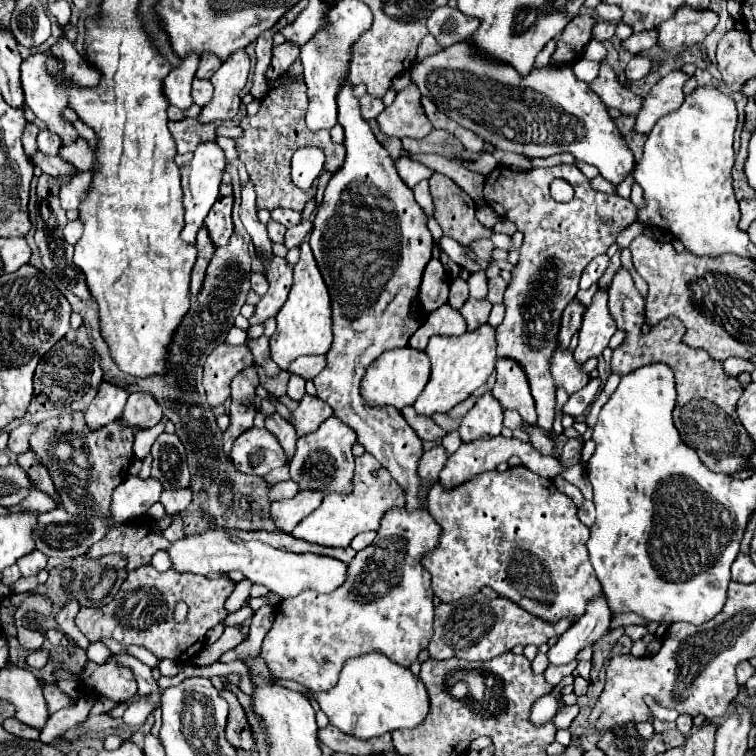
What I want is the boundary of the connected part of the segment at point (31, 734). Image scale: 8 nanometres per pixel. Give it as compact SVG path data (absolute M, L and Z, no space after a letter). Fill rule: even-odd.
M6 719L6 721L2 723L2 727L4 727L8 733L12 733L12 735L16 735L16 737L22 737L22 739L38 739L38 735L40 735L38 729L28 727L28 725L24 725L24 723L16 721L16 719Z

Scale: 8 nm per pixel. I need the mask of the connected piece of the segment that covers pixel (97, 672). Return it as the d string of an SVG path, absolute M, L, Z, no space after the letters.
M110 659L106 665L86 663L80 675L82 687L94 695L106 695L118 703L130 701L138 693L138 683L128 669L116 667Z

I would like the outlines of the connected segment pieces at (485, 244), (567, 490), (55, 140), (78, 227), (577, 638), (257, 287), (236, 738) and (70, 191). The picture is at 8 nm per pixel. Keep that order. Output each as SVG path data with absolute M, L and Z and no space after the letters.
M483 238L473 241L469 247L478 258L486 261L491 260L491 252L494 248L494 244L490 239Z
M556 477L556 479L554 479L554 483L556 483L556 487L558 487L564 495L568 495L576 505L582 505L584 497L582 497L582 493L580 493L574 485L570 485L568 481L562 481L562 477Z
M44 129L44 131L38 133L38 149L44 155L58 155L60 145L62 145L62 141L60 141L60 137L56 133L52 133L48 129Z
M76 219L76 221L70 221L66 227L64 227L64 239L70 243L70 245L74 245L78 239L80 239L80 235L82 235L82 223Z
M594 597L588 603L588 609L584 611L584 617L580 617L572 627L560 637L560 641L550 647L548 659L552 665L566 665L572 659L576 659L576 653L588 645L594 645L598 639L602 639L610 625L610 609L604 601L604 597Z
M252 271L252 277L250 277L250 285L252 289L262 297L266 291L268 291L268 279L262 271Z
M222 691L220 693L228 705L230 705L230 713L228 713L228 725L226 725L226 737L228 741L234 745L234 747L242 747L246 751L254 749L254 737L248 729L248 721L246 721L246 715L244 715L244 709L242 705L238 703L236 695L230 693L230 691Z
M84 171L84 173L78 173L74 175L70 181L62 183L60 185L60 205L68 211L68 209L76 209L78 203L80 203L80 195L88 189L86 185L90 185L90 179L92 179L92 173L90 171Z

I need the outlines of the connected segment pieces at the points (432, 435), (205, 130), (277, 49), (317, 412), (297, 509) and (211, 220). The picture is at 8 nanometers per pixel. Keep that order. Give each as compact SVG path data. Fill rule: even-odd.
M410 407L408 409L402 409L402 415L404 415L404 419L408 421L408 425L416 431L416 435L422 441L438 441L438 439L446 437L446 431L440 429L438 425L434 425L434 421L430 417L420 417Z
M184 119L184 121L172 121L170 133L178 145L178 153L194 151L198 143L216 141L216 125L200 125L198 119Z
M286 41L282 45L274 45L274 49L272 49L272 61L270 61L270 67L266 71L266 77L270 81L278 79L292 65L292 61L296 57L298 57L298 45L292 45L290 41Z
M304 395L304 399L298 405L298 409L292 413L292 417L288 421L294 425L296 435L302 437L302 435L312 433L330 415L332 415L332 409L324 401L320 401L318 397Z
M300 491L296 497L292 499L284 499L284 501L274 501L270 505L270 519L274 523L274 527L282 533L292 533L292 529L306 517L310 515L320 501L324 499L324 491L316 491L316 493L308 493L308 491Z
M224 171L222 173L222 185L220 185L220 197L212 205L208 217L206 217L206 227L210 231L212 241L222 247L228 243L234 225L232 225L232 185L230 185L230 175Z

